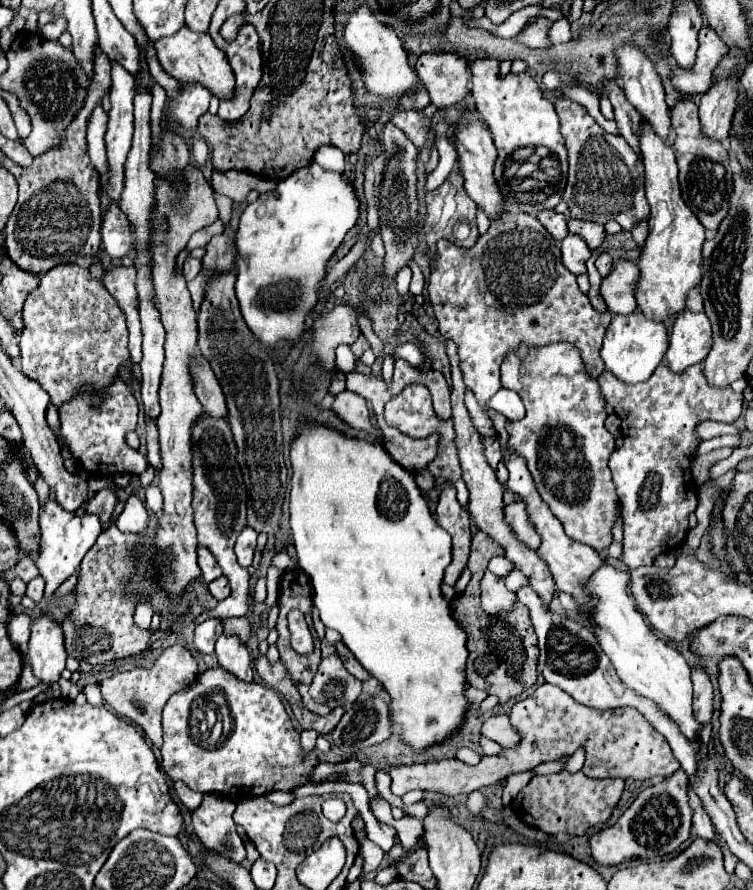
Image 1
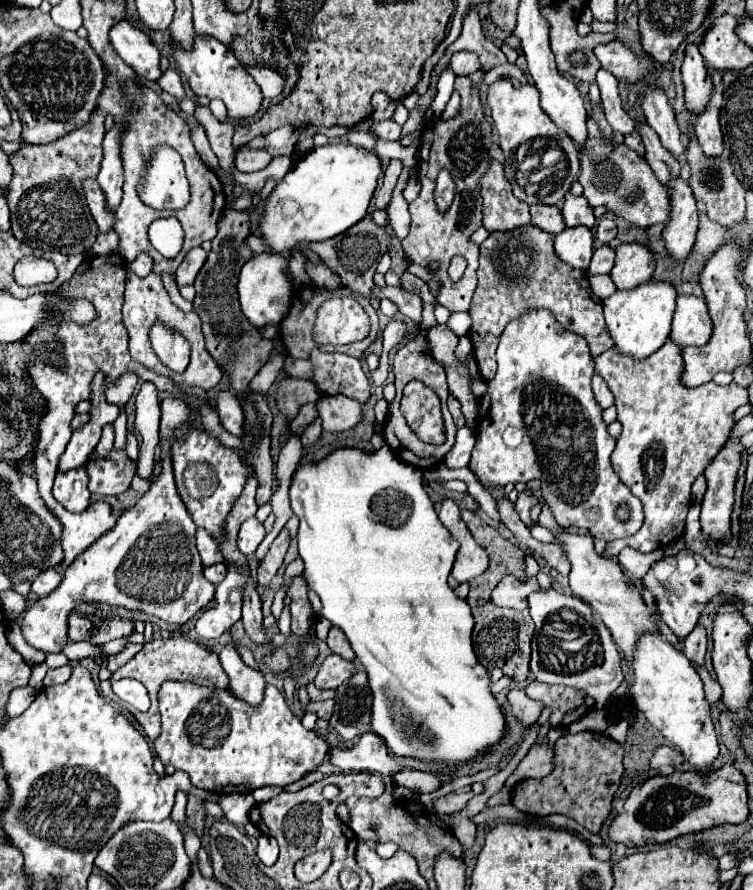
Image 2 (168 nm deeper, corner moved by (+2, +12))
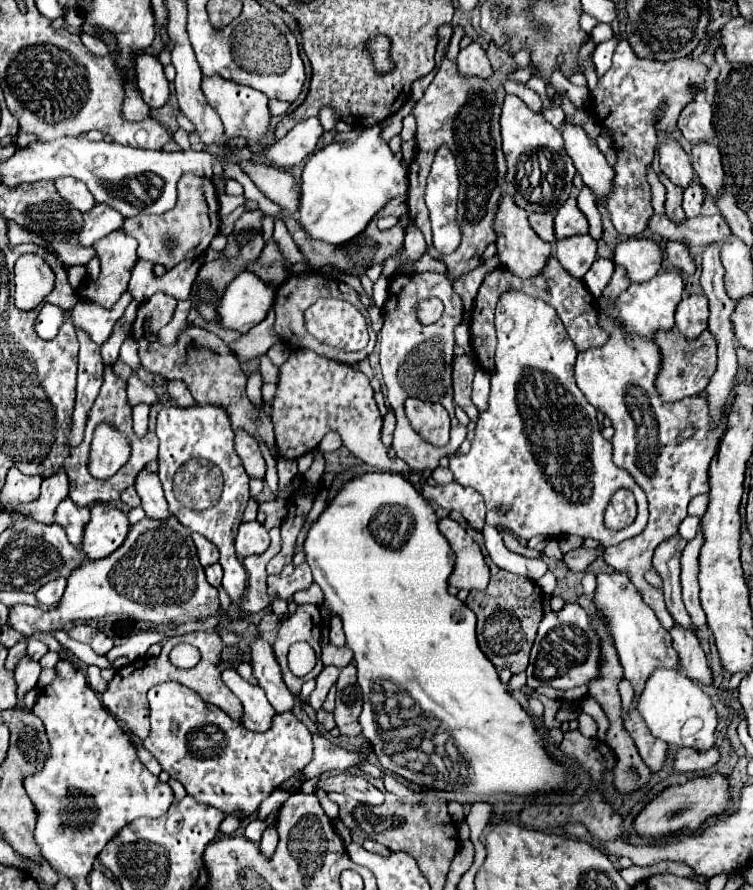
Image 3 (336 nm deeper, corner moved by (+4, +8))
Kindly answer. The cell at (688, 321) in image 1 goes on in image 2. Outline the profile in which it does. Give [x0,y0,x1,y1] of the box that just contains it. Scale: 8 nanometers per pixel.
[671,295,711,347]

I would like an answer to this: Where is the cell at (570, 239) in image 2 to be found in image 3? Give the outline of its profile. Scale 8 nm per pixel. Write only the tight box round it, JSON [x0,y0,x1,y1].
[555,233,597,279]

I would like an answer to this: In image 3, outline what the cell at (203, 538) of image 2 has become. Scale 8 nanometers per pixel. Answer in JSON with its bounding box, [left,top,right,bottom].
[191,533,219,567]

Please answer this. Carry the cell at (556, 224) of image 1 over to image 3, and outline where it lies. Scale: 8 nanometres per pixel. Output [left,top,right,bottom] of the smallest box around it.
[529,213,555,243]

